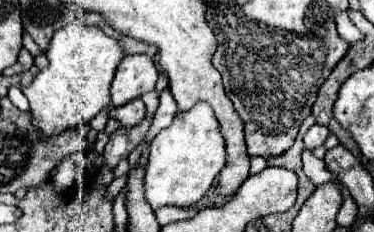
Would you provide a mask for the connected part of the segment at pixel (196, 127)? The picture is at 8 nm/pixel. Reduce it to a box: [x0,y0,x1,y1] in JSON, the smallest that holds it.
[144,101,226,211]

